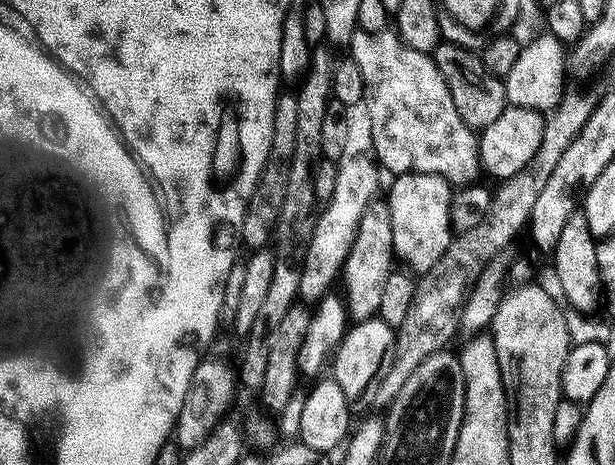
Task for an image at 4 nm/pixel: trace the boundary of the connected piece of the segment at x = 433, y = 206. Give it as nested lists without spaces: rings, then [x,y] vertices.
[[[399,174],[389,186],[389,211],[391,212],[391,236],[393,252],[398,263],[401,262],[414,275],[427,273],[447,252],[451,241],[449,228],[449,209],[453,190],[451,183],[443,176],[434,174]]]

